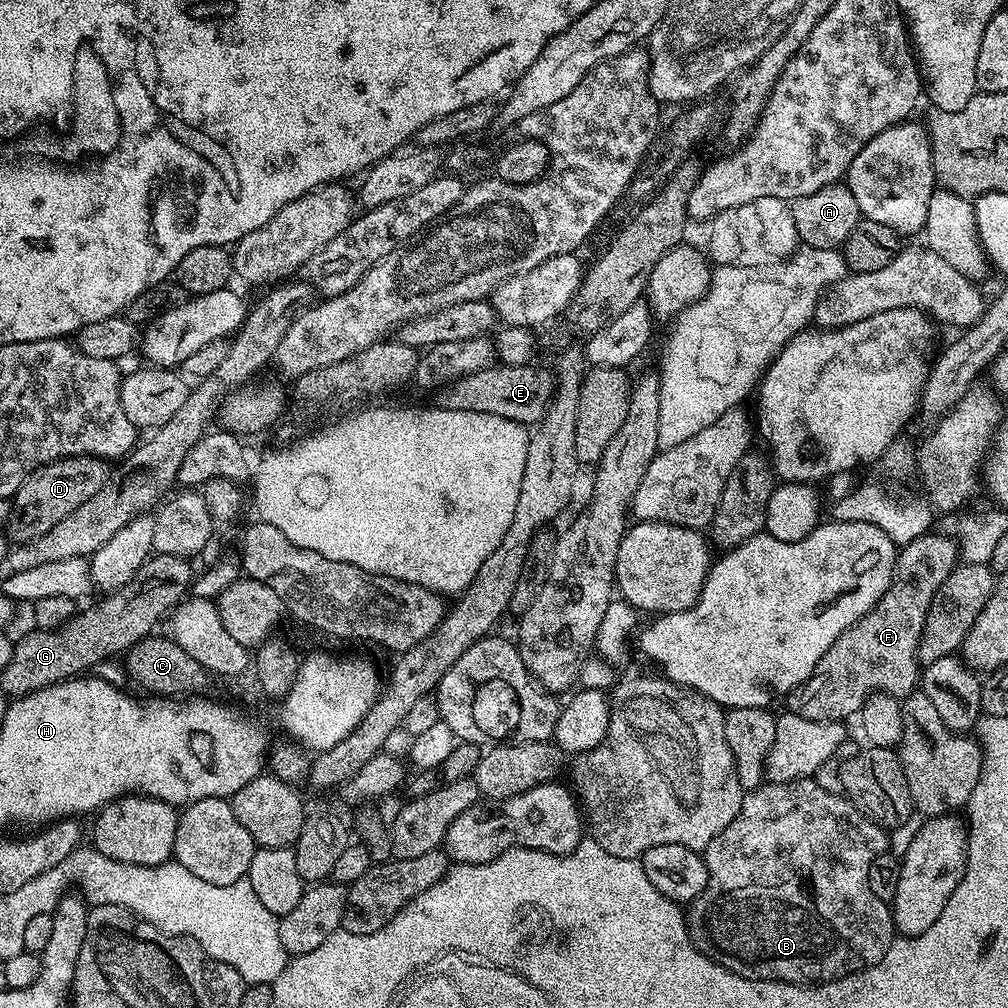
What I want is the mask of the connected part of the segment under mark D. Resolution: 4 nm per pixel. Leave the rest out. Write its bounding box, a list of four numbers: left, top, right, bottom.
[6,456,109,544]

